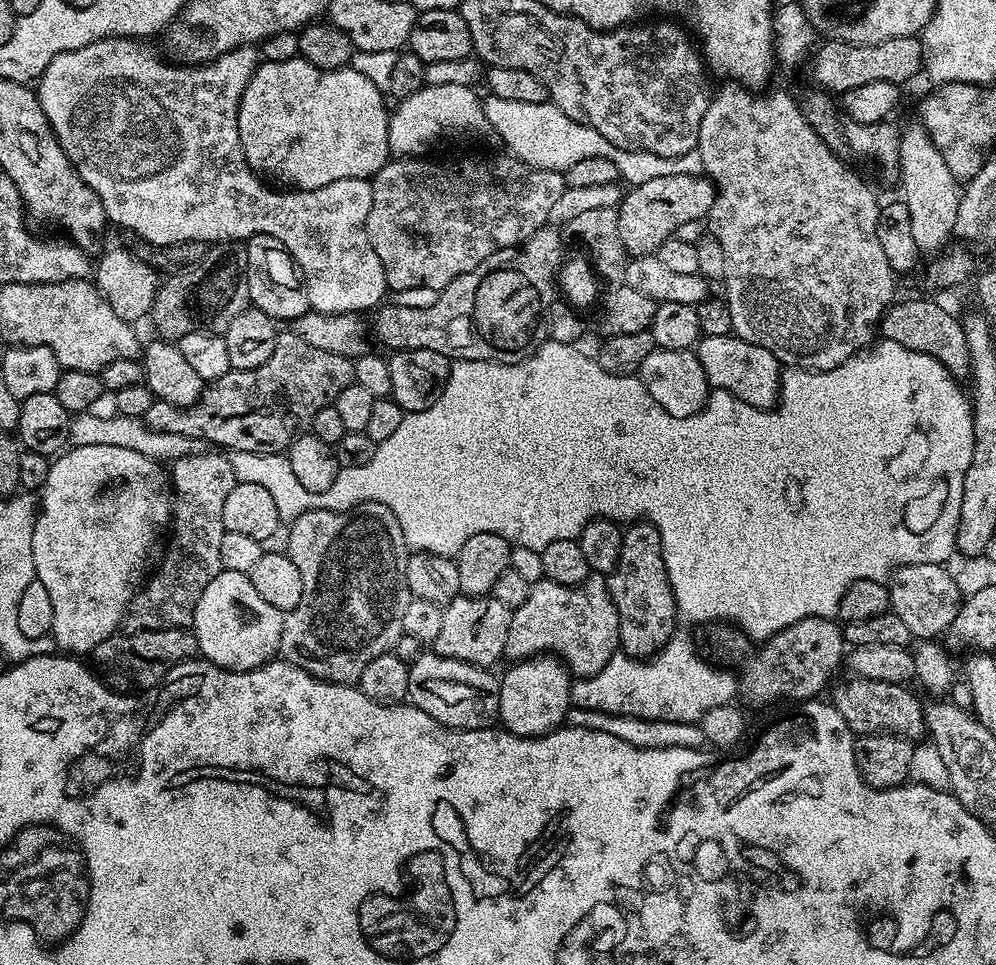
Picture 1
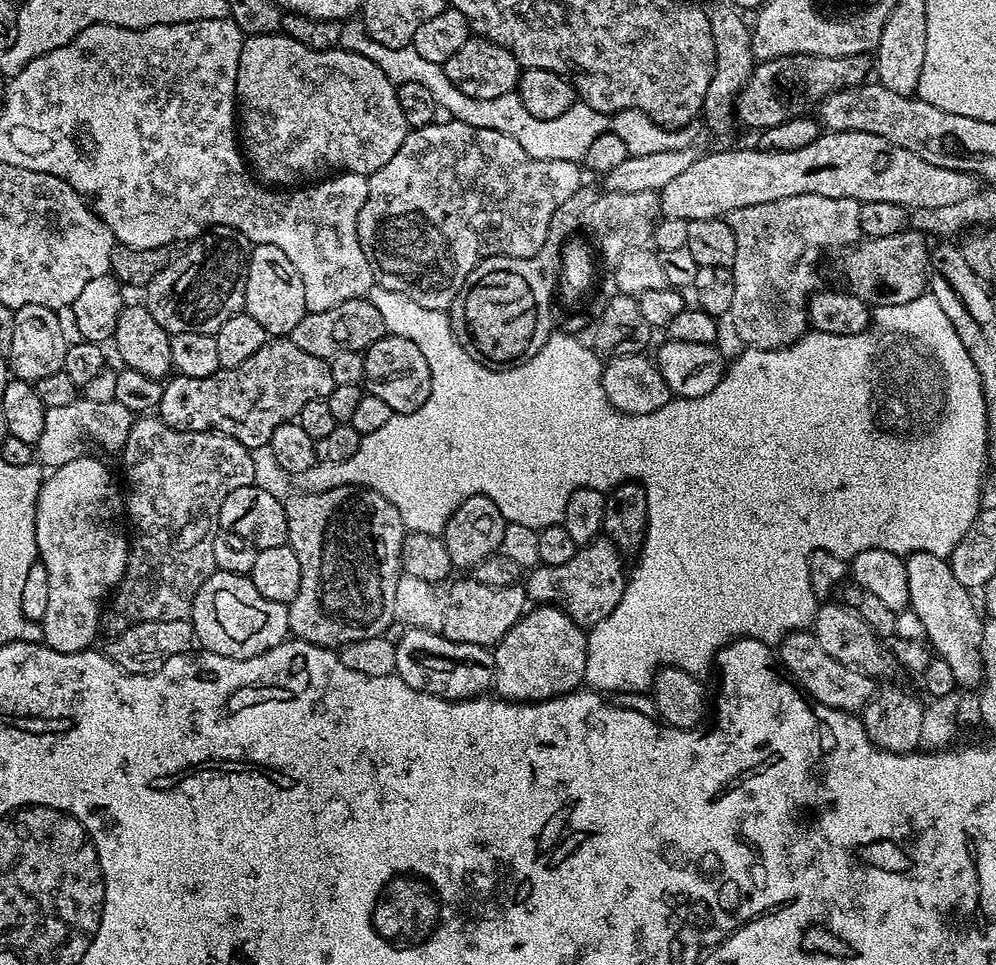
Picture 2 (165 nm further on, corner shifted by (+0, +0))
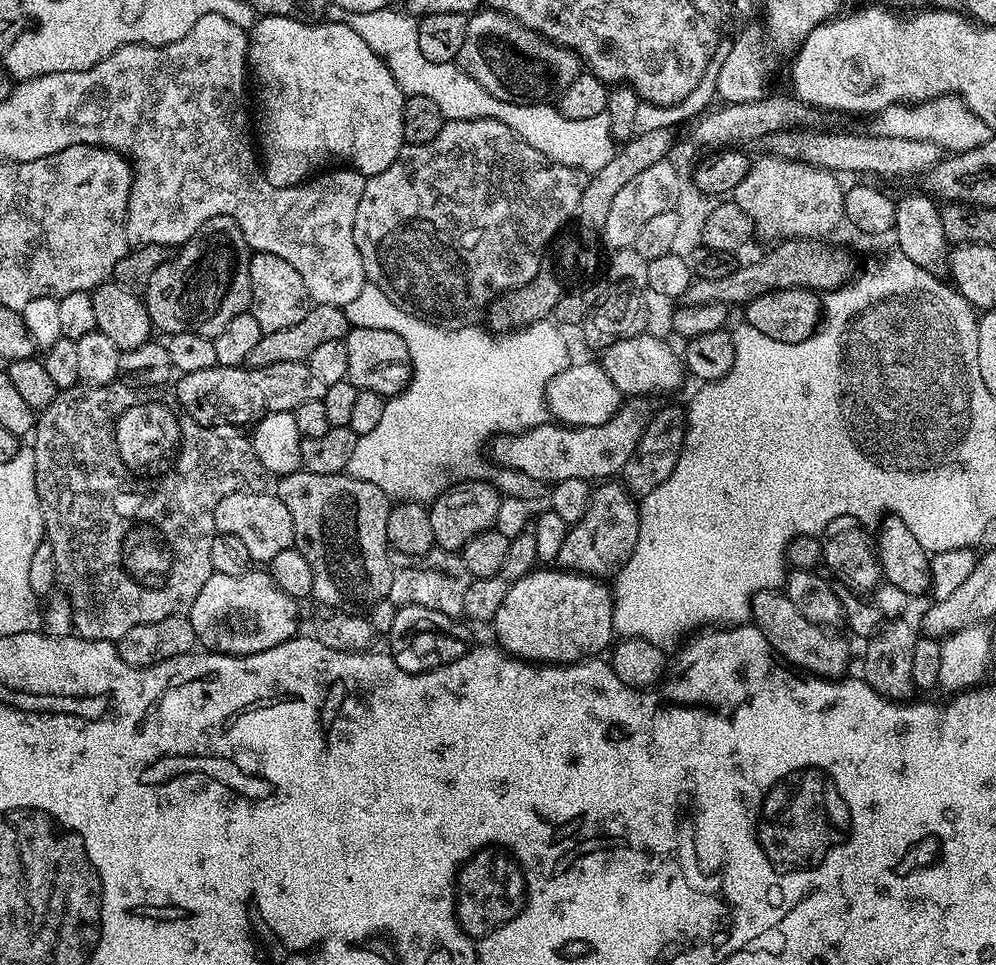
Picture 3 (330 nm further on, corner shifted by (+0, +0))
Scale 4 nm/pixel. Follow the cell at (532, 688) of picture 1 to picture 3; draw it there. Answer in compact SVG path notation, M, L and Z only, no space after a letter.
M540 566L511 581L506 598L502 598L502 606L498 606L494 617L499 647L517 660L527 660L535 665L576 664L580 660L590 660L607 653L614 640L614 592L604 584L607 583L603 579L566 572L556 566Z

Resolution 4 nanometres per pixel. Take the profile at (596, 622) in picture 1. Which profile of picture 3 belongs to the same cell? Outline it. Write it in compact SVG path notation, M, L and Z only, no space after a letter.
M597 483L586 506L586 514L582 514L580 521L569 527L566 542L558 554L556 564L563 571L578 572L581 576L611 577L620 565L631 561L632 553L642 543L641 511L637 497L623 483Z

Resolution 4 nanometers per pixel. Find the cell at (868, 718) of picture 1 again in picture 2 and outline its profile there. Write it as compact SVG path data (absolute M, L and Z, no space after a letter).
M811 631L792 632L780 641L778 651L780 651L780 656L778 652L779 663L780 660L784 663L783 671L819 704L825 704L843 712L860 714L863 713L869 700L876 695L877 681L873 680L871 676L862 674L856 668L842 666L842 662L830 658L830 654L826 654L826 650L822 650L822 646L818 646Z

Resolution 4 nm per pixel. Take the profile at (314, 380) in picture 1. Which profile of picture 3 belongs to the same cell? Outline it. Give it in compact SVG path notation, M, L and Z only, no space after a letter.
M302 360L274 362L272 366L261 368L217 366L185 372L179 379L176 384L175 403L182 409L183 415L202 426L217 430L227 429L227 424L252 426L266 414L293 412L298 406L302 406L302 402L323 400L326 387Z

